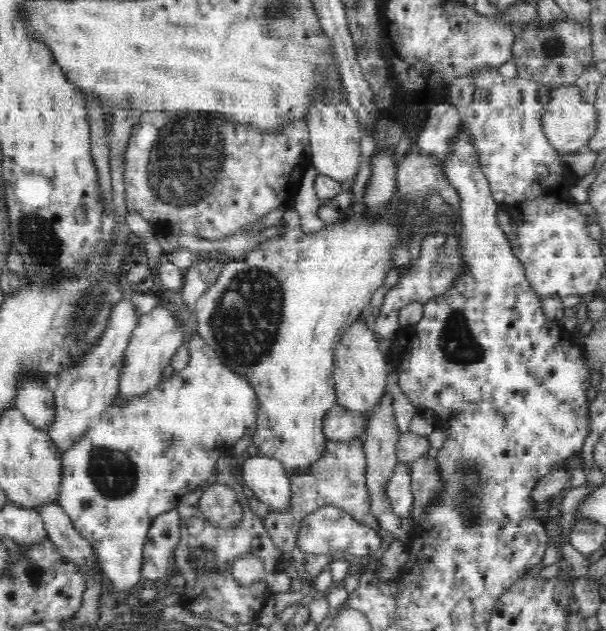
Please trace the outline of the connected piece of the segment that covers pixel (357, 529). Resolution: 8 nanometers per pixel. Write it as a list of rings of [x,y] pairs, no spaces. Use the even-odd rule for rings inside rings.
[[[328,506],[320,508],[302,520],[302,528],[298,532],[298,546],[308,556],[332,556],[342,551],[351,554],[360,561],[364,556],[369,556],[379,550],[381,537],[377,530],[369,524],[356,520],[340,508]]]

